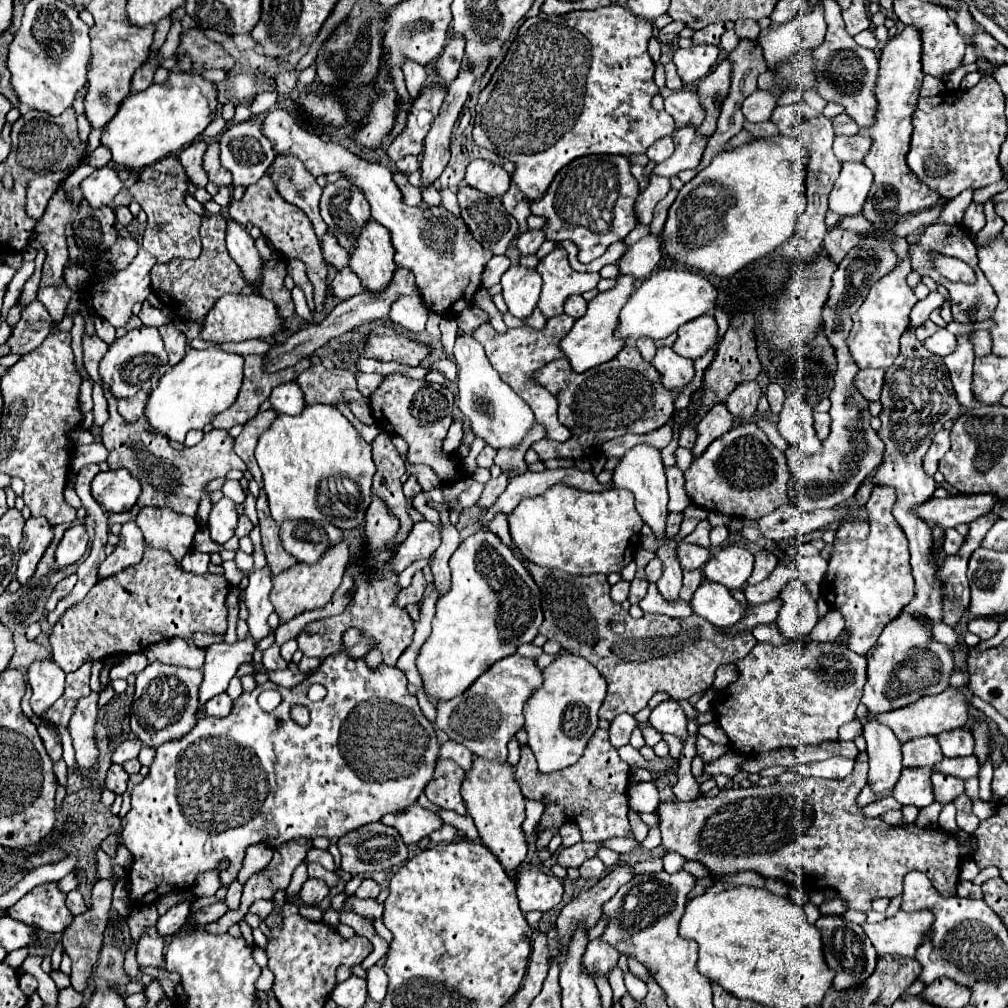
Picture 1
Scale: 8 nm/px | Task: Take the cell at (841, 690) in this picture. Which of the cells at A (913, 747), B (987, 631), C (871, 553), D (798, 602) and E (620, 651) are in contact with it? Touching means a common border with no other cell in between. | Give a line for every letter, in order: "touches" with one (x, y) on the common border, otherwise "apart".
A: apart
B: apart
C: touches (848, 648)
D: touches (799, 643)
E: touches (747, 654)

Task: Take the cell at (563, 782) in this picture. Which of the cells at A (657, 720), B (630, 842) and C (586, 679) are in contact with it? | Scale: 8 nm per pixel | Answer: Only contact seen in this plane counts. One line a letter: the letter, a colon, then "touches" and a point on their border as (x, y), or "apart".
A: apart
B: touches (617, 836)
C: touches (564, 767)

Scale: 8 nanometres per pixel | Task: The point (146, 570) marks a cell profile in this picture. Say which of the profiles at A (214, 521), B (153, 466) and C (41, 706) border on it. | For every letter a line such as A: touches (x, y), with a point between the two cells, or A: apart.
A: apart
B: apart
C: touches (59, 665)

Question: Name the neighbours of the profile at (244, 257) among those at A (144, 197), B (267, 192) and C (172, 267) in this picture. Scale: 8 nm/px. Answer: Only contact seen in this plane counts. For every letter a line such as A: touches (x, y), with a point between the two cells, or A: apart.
A: apart
B: touches (236, 220)
C: touches (233, 259)

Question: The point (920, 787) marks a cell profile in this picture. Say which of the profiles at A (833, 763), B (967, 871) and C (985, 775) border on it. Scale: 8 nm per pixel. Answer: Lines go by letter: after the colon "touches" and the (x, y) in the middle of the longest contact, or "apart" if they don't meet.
A: apart
B: apart
C: apart

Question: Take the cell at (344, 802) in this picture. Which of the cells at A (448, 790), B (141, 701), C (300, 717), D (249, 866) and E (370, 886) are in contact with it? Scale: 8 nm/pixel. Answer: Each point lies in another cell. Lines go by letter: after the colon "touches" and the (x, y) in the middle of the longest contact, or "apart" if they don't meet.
A: touches (432, 777)
B: touches (180, 737)
C: touches (293, 719)
D: touches (245, 854)
E: apart

